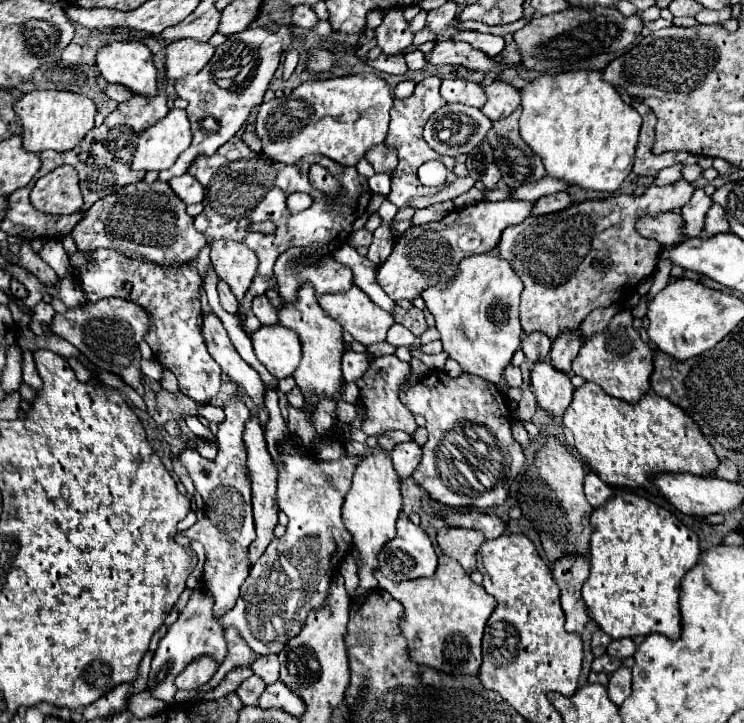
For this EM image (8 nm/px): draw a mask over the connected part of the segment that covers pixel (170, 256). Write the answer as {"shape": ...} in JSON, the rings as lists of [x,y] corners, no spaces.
{"shape":[[[160,180],[154,184],[128,184],[120,188],[120,192],[98,200],[90,210],[82,212],[82,220],[72,230],[72,238],[84,256],[92,256],[96,248],[110,248],[128,258],[168,266],[194,262],[208,244],[208,238],[194,230],[194,220],[186,214],[186,204]]]}

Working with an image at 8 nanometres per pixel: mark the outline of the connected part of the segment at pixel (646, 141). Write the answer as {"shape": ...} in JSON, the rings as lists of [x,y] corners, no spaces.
{"shape":[[[634,100],[634,110],[642,116],[642,130],[640,140],[636,148],[636,162],[634,162],[634,174],[654,178],[662,168],[668,168],[676,162],[684,162],[686,154],[652,154],[652,140],[654,140],[654,128],[656,128],[656,114],[640,100]]]}

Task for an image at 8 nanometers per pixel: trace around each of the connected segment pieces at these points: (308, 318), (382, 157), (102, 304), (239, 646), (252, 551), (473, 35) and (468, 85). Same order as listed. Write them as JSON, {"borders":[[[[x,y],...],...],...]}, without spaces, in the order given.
{"borders":[[[[310,284],[302,286],[298,290],[296,304],[282,306],[278,316],[280,316],[280,324],[292,328],[302,344],[302,362],[294,372],[294,380],[302,388],[306,400],[310,400],[310,396],[318,396],[320,400],[334,398],[334,394],[340,390],[342,384],[342,356],[346,354],[346,344],[342,340],[340,324],[336,324],[336,320],[324,314]]],[[[384,144],[366,152],[366,160],[372,164],[376,174],[388,174],[388,176],[392,174],[392,170],[396,170],[396,164],[398,164],[396,152],[392,148],[386,148]]],[[[102,298],[96,304],[88,302],[82,308],[66,310],[64,314],[56,314],[50,328],[70,344],[74,344],[92,364],[98,368],[120,376],[128,386],[132,386],[140,396],[144,396],[142,374],[140,374],[140,348],[136,348],[148,328],[152,326],[152,318],[146,316],[148,310],[140,308],[136,302],[124,298]]],[[[226,628],[226,644],[228,644],[228,654],[224,658],[224,662],[220,664],[218,672],[212,676],[212,680],[202,686],[200,690],[212,690],[216,688],[216,684],[222,682],[222,678],[232,670],[232,668],[238,668],[238,666],[250,666],[258,654],[254,654],[248,644],[244,644],[244,640],[238,636],[238,632],[234,628]]],[[[250,418],[246,422],[246,430],[244,430],[244,444],[248,448],[248,476],[252,480],[252,508],[254,508],[254,524],[256,524],[256,534],[258,538],[250,544],[248,548],[248,560],[250,564],[254,564],[262,552],[268,548],[268,544],[274,540],[274,528],[278,524],[278,502],[276,502],[276,464],[270,456],[270,452],[266,450],[266,440],[264,440],[264,430],[260,428],[256,418]]],[[[460,32],[454,36],[454,40],[462,40],[462,42],[468,42],[472,44],[474,48],[486,52],[490,58],[500,54],[504,50],[504,38],[502,36],[494,36],[494,34],[482,34],[482,32]]],[[[442,80],[440,86],[440,96],[446,102],[460,102],[460,104],[468,104],[468,106],[476,106],[482,108],[486,102],[486,94],[484,88],[476,82],[468,82],[468,80]]]]}

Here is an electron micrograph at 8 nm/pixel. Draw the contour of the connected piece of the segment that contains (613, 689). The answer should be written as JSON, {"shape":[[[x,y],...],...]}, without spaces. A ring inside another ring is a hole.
{"shape":[[[618,668],[610,676],[610,682],[608,682],[610,700],[616,706],[620,706],[630,696],[630,690],[632,690],[632,670],[630,668]]]}

